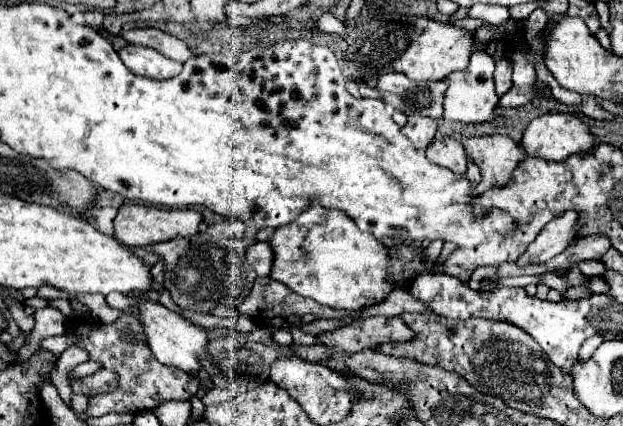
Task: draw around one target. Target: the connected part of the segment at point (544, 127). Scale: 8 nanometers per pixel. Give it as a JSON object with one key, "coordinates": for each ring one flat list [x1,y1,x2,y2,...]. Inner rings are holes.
{"coordinates":[[547,113,535,117,523,133,523,149,529,157,539,157,545,161,565,161,571,153,585,153,593,149,595,137,589,133,585,123,571,113]]}

